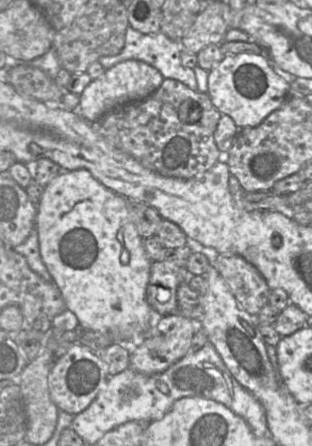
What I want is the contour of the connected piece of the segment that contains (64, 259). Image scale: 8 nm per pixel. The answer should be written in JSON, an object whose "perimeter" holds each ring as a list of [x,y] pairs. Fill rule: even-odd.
{"perimeter":[[[86,169],[67,171],[52,179],[45,187],[39,204],[36,206],[36,230],[38,233],[39,251],[53,282],[58,287],[63,298],[65,308],[77,319],[77,322],[89,329],[108,333],[116,341],[133,341],[138,346],[150,329],[152,309],[146,299],[146,289],[150,276],[152,262],[146,254],[144,240],[140,237],[128,210],[128,200],[105,187]]]}

